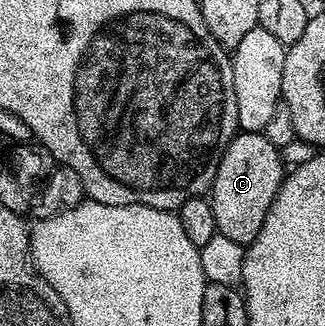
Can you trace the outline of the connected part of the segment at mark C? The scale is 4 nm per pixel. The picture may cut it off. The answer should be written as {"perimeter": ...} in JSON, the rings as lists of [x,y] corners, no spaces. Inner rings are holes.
{"perimeter":[[[240,130],[234,135],[221,157],[209,192],[216,232],[242,245],[257,237],[265,213],[269,213],[269,205],[273,205],[273,197],[277,197],[277,189],[283,183],[285,164],[280,148],[266,137],[258,131]]]}

